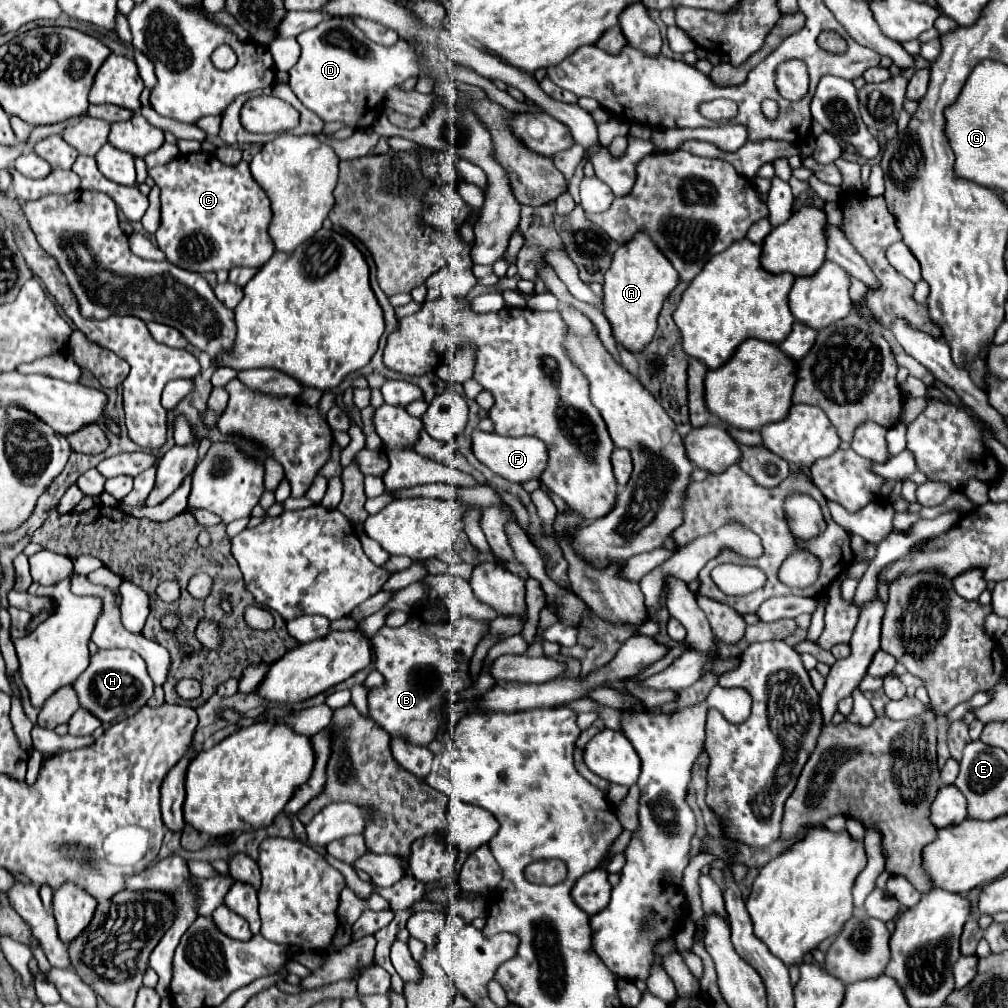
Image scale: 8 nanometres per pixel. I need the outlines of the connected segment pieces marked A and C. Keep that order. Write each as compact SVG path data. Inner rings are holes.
M640 232L634 240L620 246L612 258L612 266L606 272L604 282L604 316L612 326L614 340L628 348L632 354L642 352L654 338L658 328L658 314L666 296L676 288L678 272L672 268L668 258L656 248L656 244Z
M198 152L148 168L148 176L160 188L162 222L156 240L168 262L204 274L236 266L260 268L274 254L268 236L270 200L252 178L246 162L226 166L214 154Z

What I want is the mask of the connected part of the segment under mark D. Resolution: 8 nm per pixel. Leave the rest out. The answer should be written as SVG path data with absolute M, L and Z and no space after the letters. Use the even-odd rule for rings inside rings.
M330 18L324 20L324 24L318 24L298 36L298 44L302 48L302 56L294 68L290 68L290 88L298 96L298 100L312 112L316 112L324 122L344 122L346 126L354 130L370 128L376 118L382 112L382 96L402 84L408 78L418 78L422 74L422 64L418 60L418 54L406 40L398 40L396 46L378 46L372 40L366 38L366 34L356 28L356 24L350 18Z

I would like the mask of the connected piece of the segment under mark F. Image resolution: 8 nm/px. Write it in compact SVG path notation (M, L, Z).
M474 430L472 432L472 452L474 456L486 466L490 468L494 474L500 474L502 478L522 484L528 482L532 478L540 478L542 470L548 464L548 452L546 452L546 444L542 444L542 440L536 438L504 438L496 432L482 432L482 430Z

